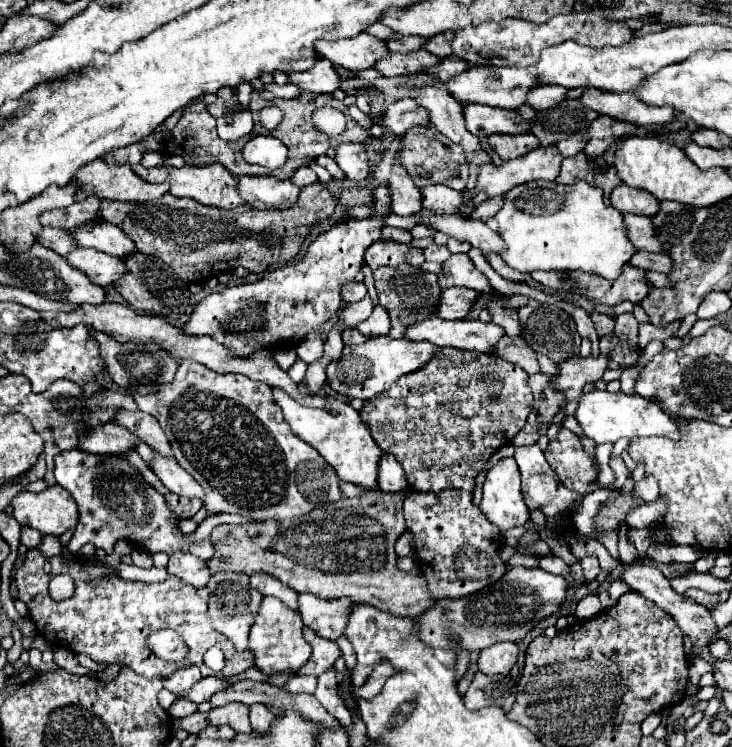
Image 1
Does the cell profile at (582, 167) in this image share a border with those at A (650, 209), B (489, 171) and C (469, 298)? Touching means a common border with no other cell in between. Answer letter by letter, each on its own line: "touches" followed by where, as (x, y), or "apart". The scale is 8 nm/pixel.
A: touches (611, 191)
B: touches (560, 169)
C: apart

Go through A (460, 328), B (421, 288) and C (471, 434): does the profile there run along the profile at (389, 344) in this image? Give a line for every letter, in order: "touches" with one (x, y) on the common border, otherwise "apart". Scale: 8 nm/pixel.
A: touches (423, 340)
B: touches (395, 338)
C: touches (405, 374)

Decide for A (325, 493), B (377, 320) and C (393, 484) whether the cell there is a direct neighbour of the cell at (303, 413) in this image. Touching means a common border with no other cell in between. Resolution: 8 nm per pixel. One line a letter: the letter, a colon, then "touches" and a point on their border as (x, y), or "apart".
A: touches (302, 438)
B: apart
C: touches (377, 474)

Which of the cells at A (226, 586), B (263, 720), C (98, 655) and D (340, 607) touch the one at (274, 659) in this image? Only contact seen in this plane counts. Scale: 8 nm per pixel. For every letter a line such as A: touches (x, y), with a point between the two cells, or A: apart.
A: touches (253, 623)
B: apart
C: touches (252, 656)
D: touches (301, 618)

